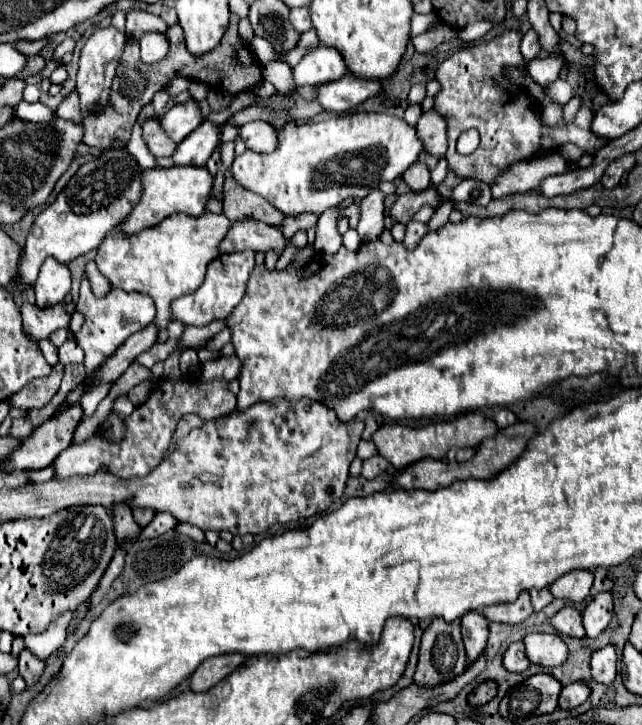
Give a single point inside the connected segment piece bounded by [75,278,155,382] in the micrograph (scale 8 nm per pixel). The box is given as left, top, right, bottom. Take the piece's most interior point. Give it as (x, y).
(109, 321)

